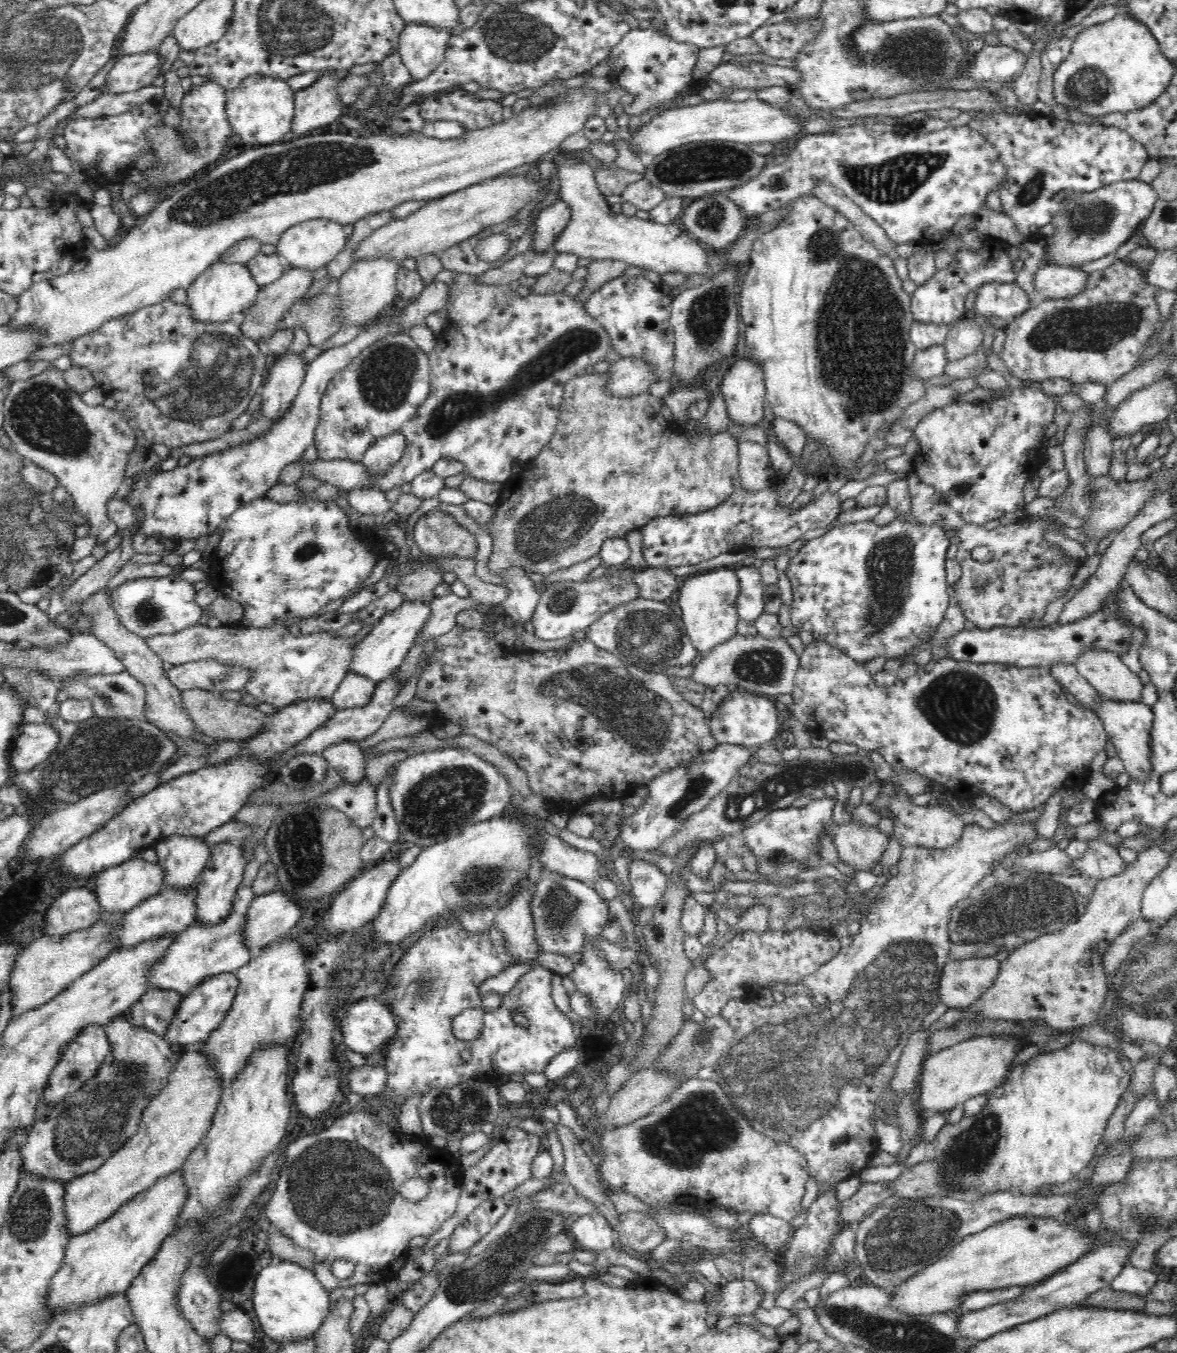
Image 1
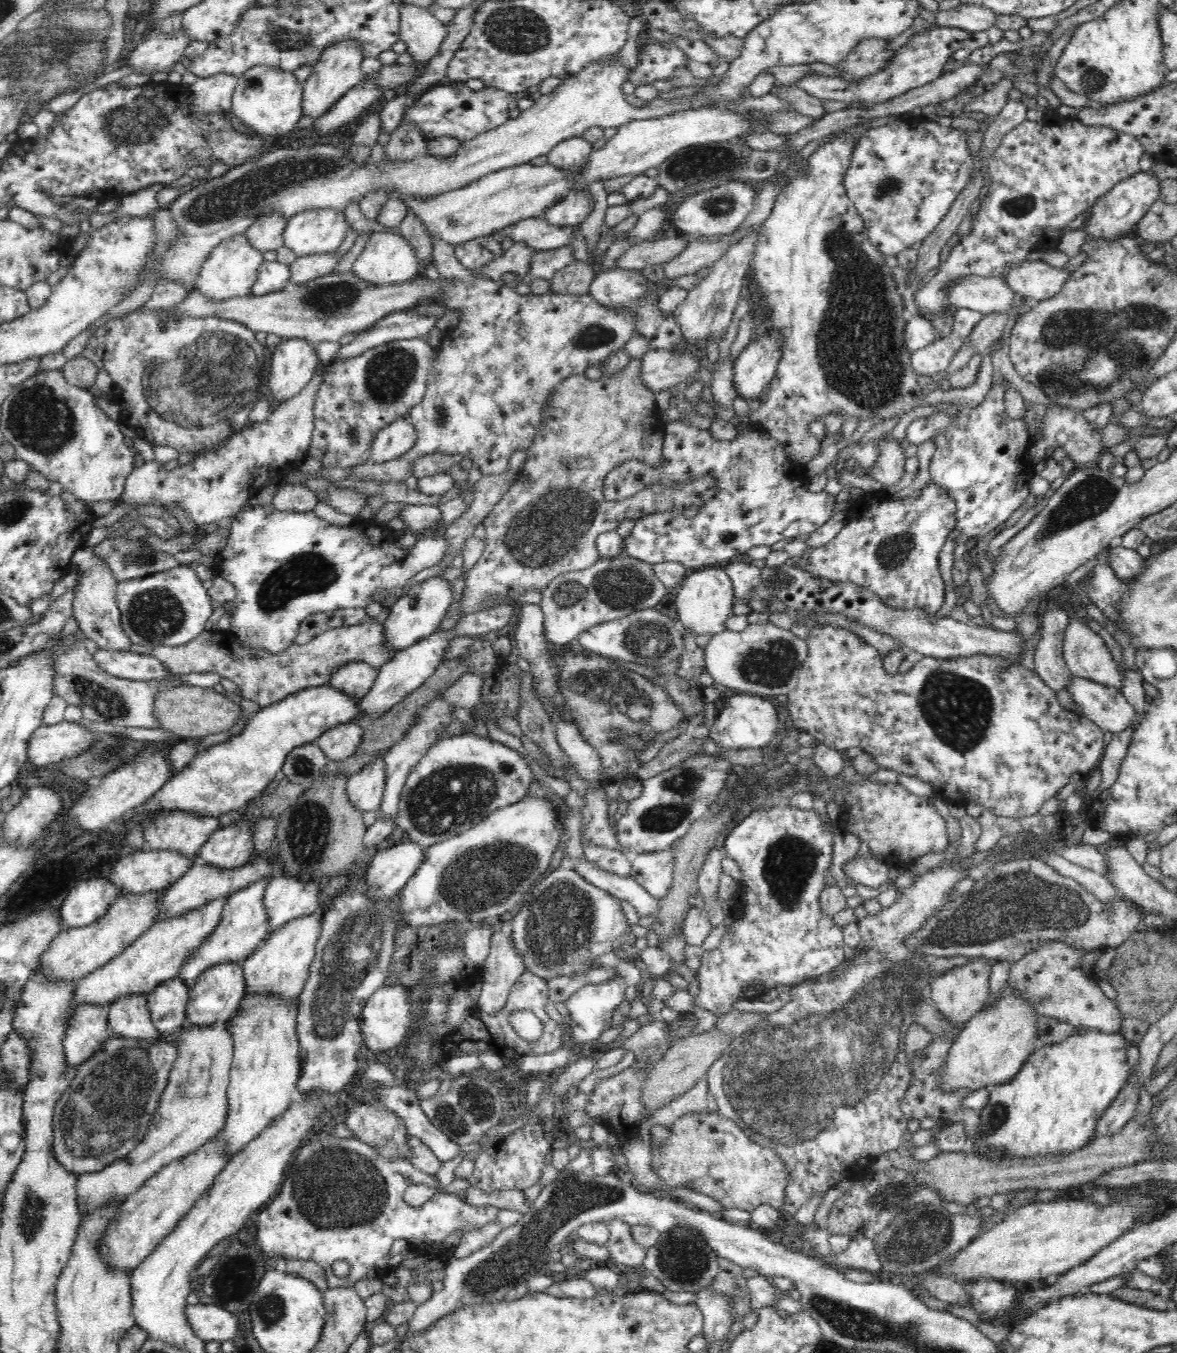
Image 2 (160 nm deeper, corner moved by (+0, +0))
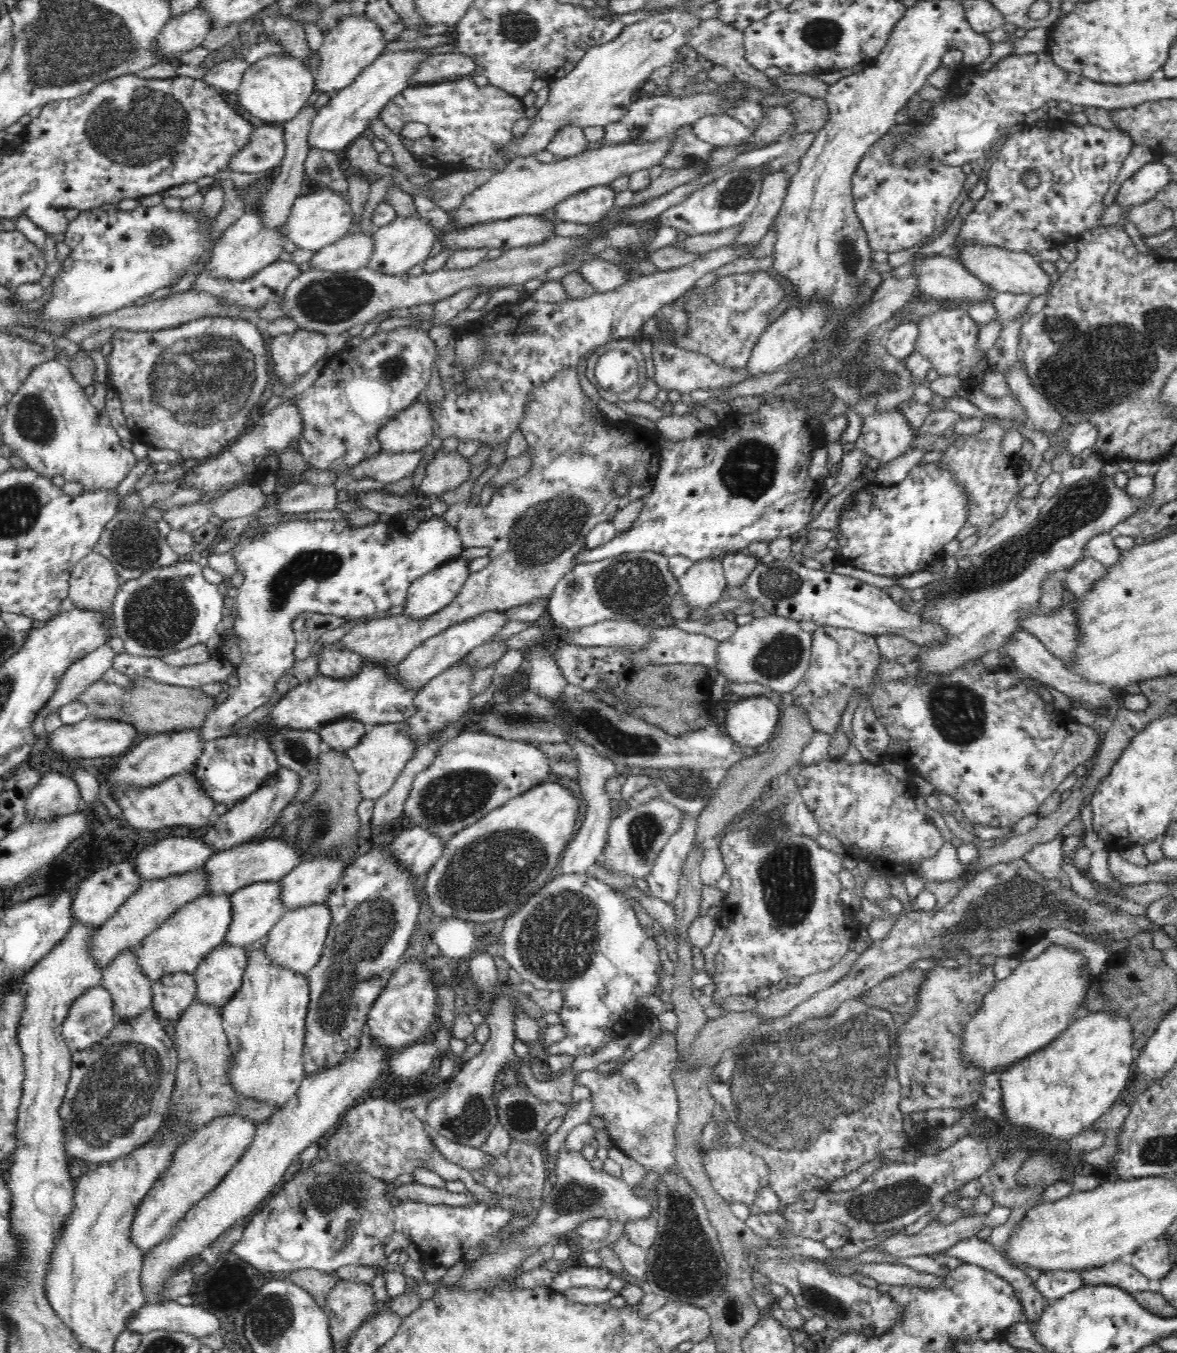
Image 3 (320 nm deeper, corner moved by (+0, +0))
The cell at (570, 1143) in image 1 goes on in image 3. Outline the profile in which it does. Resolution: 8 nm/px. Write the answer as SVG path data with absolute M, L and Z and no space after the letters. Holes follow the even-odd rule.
M623 1230L623 1235L611 1244L611 1248L624 1265L625 1276L635 1283L644 1285L647 1272L647 1250L632 1244L625 1230Z

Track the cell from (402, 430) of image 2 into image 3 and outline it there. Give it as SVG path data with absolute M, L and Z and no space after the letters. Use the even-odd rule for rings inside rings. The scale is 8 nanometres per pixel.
M423 392L414 404L398 411L378 432L382 449L391 454L420 451L433 437L430 404Z

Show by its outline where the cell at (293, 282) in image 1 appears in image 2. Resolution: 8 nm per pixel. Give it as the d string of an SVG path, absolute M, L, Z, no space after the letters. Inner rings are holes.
M336 252L299 257L290 266L290 283L304 284L315 278L334 273L334 268L340 264L342 258L343 256L338 256Z

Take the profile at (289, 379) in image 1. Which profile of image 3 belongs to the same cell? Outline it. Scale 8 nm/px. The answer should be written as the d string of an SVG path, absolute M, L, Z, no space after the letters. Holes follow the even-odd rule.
M302 328L272 337L270 350L276 378L287 383L288 388L292 387L298 376L306 374L318 360L324 359L328 346L326 335Z

